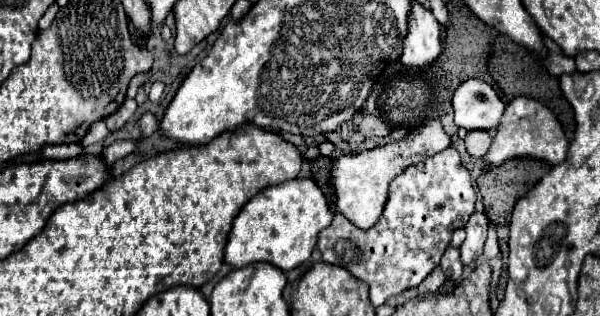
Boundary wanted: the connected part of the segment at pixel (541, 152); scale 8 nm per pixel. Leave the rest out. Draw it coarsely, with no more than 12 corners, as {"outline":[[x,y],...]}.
{"outline":[[537,100],[507,104],[481,160],[531,156],[557,166],[569,142]]}

